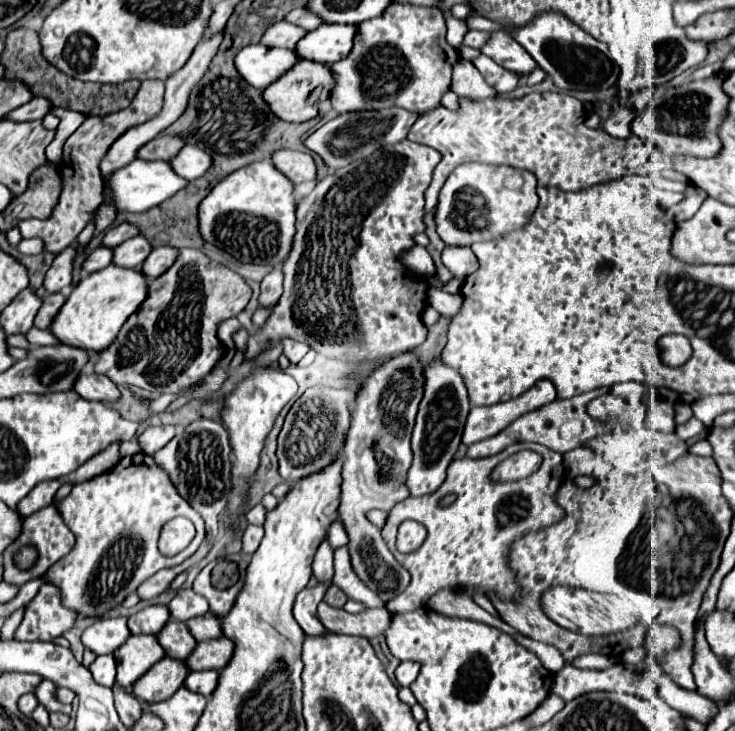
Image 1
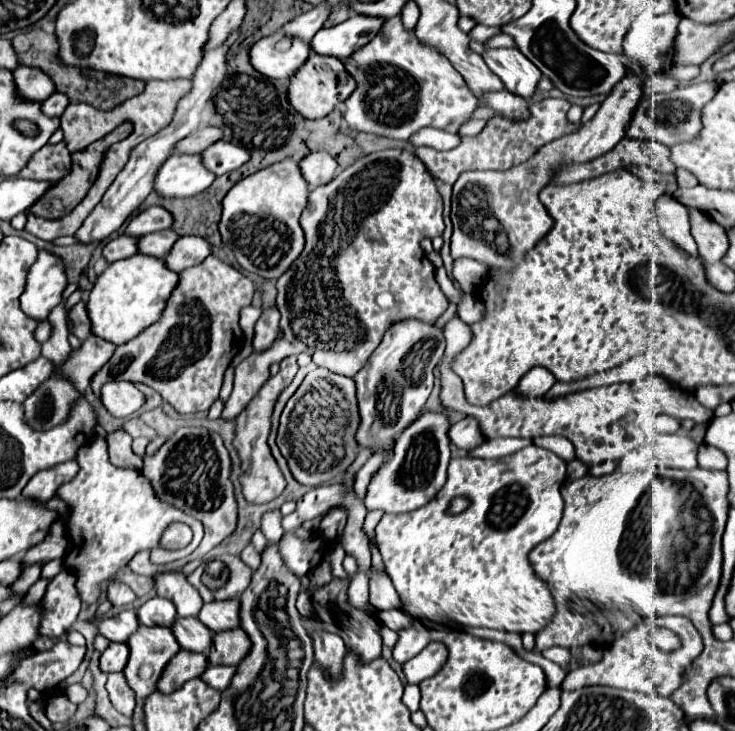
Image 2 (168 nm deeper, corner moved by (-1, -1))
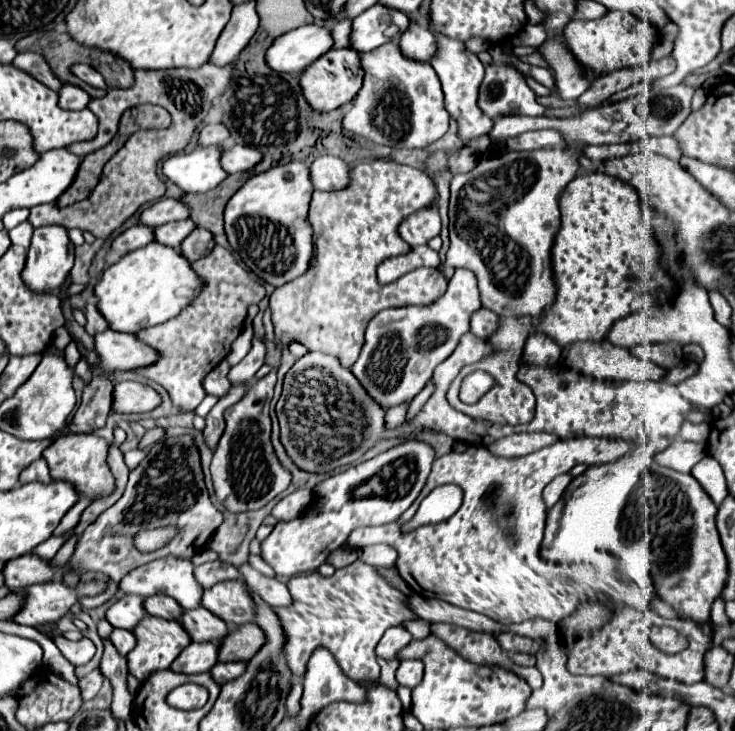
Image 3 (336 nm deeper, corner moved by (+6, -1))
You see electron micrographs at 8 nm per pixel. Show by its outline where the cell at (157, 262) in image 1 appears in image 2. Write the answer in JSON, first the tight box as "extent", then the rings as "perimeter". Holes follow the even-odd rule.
{"extent":[165,237,209,273],"perimeter":[[[179,237],[175,241],[175,245],[171,247],[165,263],[167,263],[167,269],[179,273],[187,267],[193,267],[193,265],[199,265],[207,255],[209,255],[209,243],[205,239],[199,239],[199,237]]]}

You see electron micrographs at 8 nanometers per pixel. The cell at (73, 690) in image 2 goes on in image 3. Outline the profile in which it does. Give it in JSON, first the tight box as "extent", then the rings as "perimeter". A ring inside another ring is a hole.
{"extent":[80,669,104,701],"perimeter":[[[94,669],[94,671],[88,673],[86,677],[82,677],[82,679],[80,679],[80,693],[82,693],[82,699],[84,699],[84,701],[92,699],[92,697],[100,691],[102,681],[104,681],[104,675],[102,675],[100,669]]]}

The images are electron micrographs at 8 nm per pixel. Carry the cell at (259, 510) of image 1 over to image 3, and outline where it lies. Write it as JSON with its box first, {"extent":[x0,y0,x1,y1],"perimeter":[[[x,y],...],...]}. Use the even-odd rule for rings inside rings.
{"extent":[250,555,276,577],"perimeter":[[[250,555],[250,565],[256,569],[256,571],[260,571],[262,575],[266,575],[266,577],[276,577],[276,573],[274,573],[274,569],[262,559],[262,557],[256,557],[256,555]]]}

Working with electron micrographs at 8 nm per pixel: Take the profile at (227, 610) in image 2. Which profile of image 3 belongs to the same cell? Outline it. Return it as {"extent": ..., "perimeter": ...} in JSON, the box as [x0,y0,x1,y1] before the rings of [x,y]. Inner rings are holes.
{"extent":[202,579,256,627],"perimeter":[[[238,579],[222,581],[206,589],[202,605],[214,615],[220,615],[230,627],[250,623],[256,617],[256,603],[250,589]]]}

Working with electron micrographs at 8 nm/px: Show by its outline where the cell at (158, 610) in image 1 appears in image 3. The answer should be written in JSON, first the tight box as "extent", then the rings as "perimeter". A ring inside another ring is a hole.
{"extent":[146,595,184,619],"perimeter":[[[152,595],[146,599],[146,613],[156,615],[156,617],[164,617],[164,619],[182,619],[184,609],[180,607],[180,603],[176,603],[176,599],[168,597],[168,595]]]}

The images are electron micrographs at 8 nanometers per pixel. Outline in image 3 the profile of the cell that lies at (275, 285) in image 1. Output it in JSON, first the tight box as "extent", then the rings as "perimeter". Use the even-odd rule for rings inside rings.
{"extent":[228,337,266,385],"perimeter":[[[254,337],[252,351],[238,365],[234,365],[230,369],[230,373],[228,373],[230,383],[246,383],[246,385],[250,385],[254,381],[256,371],[264,365],[264,353],[266,353],[266,349],[264,349],[262,339]]]}

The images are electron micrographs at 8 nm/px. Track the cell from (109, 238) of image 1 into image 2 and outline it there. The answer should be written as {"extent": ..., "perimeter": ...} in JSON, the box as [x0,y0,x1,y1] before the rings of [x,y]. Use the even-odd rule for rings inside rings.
{"extent":[125,207,171,237],"perimeter":[[[149,207],[129,221],[125,235],[141,237],[141,235],[163,231],[169,227],[171,227],[171,215],[163,207]]]}

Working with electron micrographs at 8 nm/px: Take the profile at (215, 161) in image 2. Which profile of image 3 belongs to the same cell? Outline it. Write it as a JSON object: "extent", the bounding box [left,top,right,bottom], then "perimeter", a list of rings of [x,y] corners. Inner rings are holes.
{"extent":[222,145,264,173],"perimeter":[[[234,145],[234,147],[230,147],[230,149],[224,149],[222,167],[224,167],[228,173],[240,173],[240,171],[252,169],[256,163],[262,161],[262,157],[264,157],[264,155],[262,155],[258,149]]]}

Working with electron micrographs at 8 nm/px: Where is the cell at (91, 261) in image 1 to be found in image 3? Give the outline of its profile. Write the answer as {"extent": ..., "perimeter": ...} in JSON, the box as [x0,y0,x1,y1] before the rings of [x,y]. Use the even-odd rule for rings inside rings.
{"extent":[112,225,154,253],"perimeter":[[[136,225],[126,229],[122,235],[118,235],[112,243],[112,249],[118,249],[122,253],[130,253],[134,249],[140,249],[148,243],[154,241],[154,229],[146,227],[146,225]]]}

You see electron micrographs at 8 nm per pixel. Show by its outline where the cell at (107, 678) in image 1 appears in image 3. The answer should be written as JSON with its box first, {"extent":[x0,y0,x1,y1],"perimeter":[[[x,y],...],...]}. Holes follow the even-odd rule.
{"extent":[110,629,136,655],"perimeter":[[[114,629],[112,635],[110,635],[110,639],[112,639],[112,643],[116,643],[116,649],[122,655],[128,655],[136,647],[136,637],[128,629]]]}

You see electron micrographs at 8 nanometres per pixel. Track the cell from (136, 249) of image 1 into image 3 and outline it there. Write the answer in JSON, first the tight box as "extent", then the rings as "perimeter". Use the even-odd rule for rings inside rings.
{"extent":[156,219,196,247],"perimeter":[[[184,219],[184,221],[172,221],[166,225],[156,227],[156,241],[164,243],[168,247],[180,247],[182,241],[196,229],[196,223],[192,219]]]}

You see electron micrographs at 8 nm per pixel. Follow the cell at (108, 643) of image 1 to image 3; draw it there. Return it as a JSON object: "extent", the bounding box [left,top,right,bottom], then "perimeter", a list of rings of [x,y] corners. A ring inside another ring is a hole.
{"extent":[106,595,146,629],"perimeter":[[[132,595],[130,597],[122,597],[118,599],[106,613],[106,619],[114,625],[114,627],[124,627],[124,629],[132,629],[136,627],[136,623],[146,615],[144,609],[144,597],[142,595]]]}

